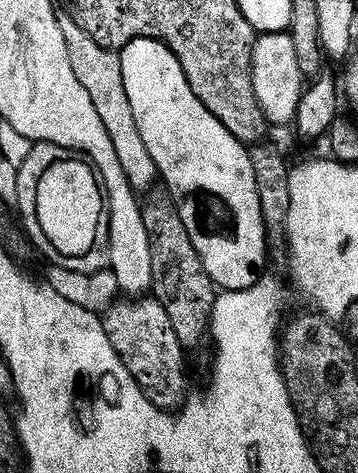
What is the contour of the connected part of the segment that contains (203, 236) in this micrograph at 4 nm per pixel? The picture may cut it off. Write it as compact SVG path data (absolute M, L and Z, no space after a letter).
M145 36L134 38L130 42L126 42L124 48L119 49L118 55L122 66L122 86L126 86L126 98L130 101L130 110L134 110L134 126L138 126L138 134L142 134L142 142L146 142L146 150L150 150L150 158L154 158L154 166L159 179L178 210L178 218L182 218L182 226L186 226L186 234L190 234L190 242L194 246L198 258L202 258L202 266L210 274L213 285L219 286L221 289L233 292L249 288L251 284L255 284L257 280L261 279L260 267L264 264L264 255L270 251L270 245L264 231L262 210L258 206L258 190L254 182L254 170L250 170L248 148L241 144L238 138L234 138L234 134L230 134L230 130L226 130L226 126L222 126L222 122L218 122L218 118L214 118L214 114L210 114L210 110L206 110L206 106L202 106L202 102L198 102L194 90L190 90L190 82L186 82L186 74L182 74L182 66L178 62L178 58L174 58L174 54L161 40Z

